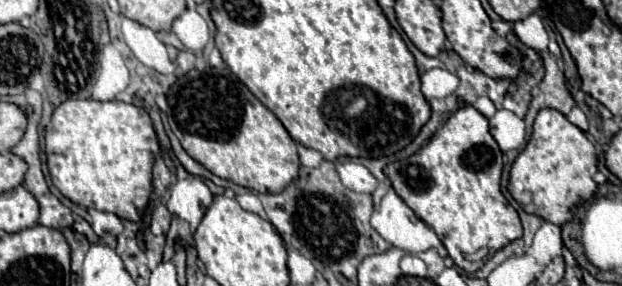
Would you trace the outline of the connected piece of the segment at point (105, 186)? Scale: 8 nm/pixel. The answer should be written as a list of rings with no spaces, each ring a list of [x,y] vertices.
[[[70,99],[56,107],[50,125],[46,129],[46,159],[54,185],[72,203],[86,209],[98,209],[114,213],[126,221],[140,221],[150,193],[152,193],[152,165],[160,143],[152,125],[150,115],[136,105],[124,101],[92,101],[92,99]]]

